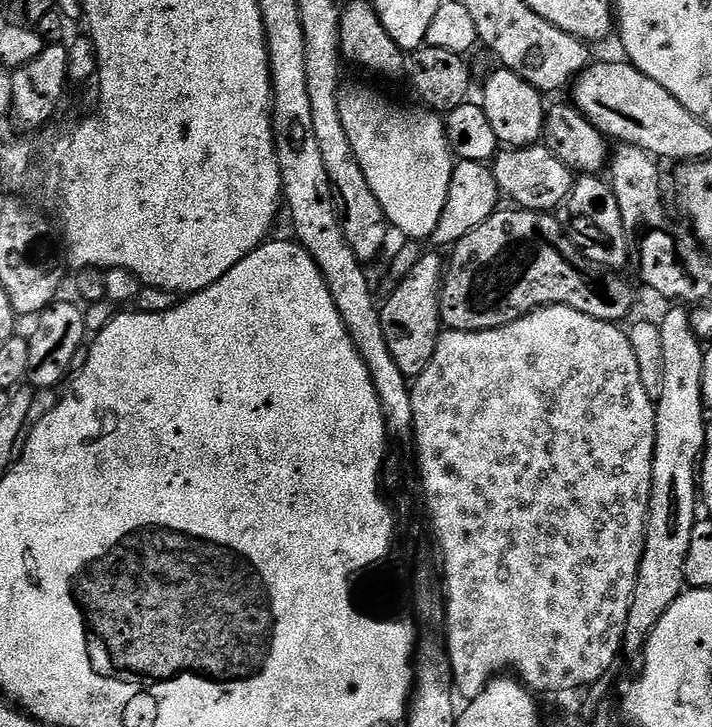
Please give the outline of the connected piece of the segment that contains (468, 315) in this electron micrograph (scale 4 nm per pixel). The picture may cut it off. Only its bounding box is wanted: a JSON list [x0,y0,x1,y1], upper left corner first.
[440,211,633,332]

